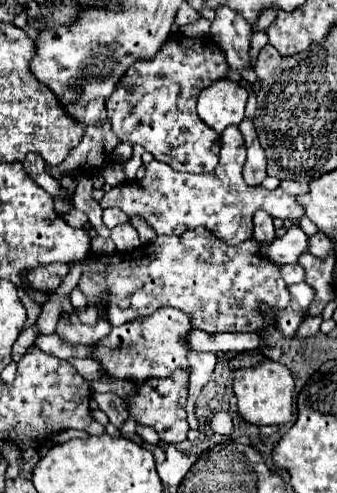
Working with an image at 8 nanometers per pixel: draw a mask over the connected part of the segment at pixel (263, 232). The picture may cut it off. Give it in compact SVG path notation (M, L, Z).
M254 213L254 239L256 241L272 241L274 239L274 225L268 213Z

